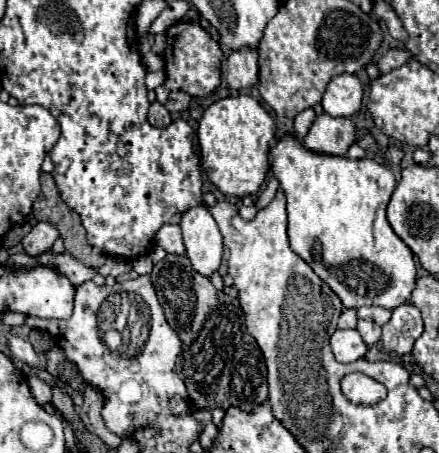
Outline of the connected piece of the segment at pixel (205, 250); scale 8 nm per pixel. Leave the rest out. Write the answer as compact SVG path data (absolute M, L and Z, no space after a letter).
M198 205L188 213L184 213L180 227L184 235L186 255L192 267L200 275L210 277L214 271L218 271L224 249L222 249L222 235L208 207Z

